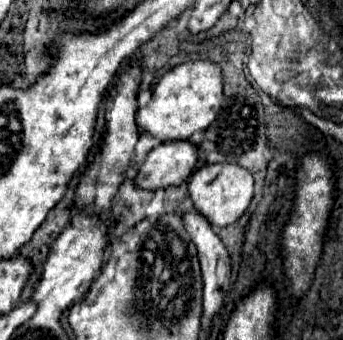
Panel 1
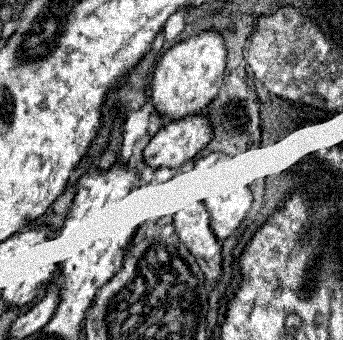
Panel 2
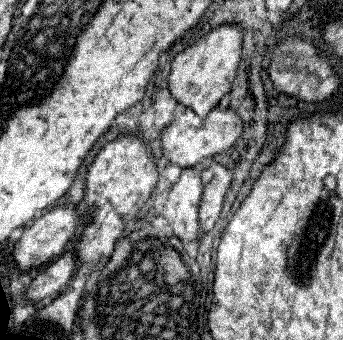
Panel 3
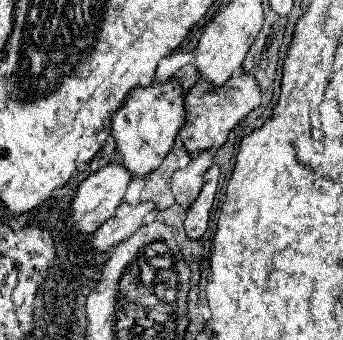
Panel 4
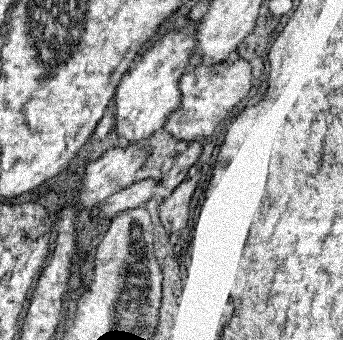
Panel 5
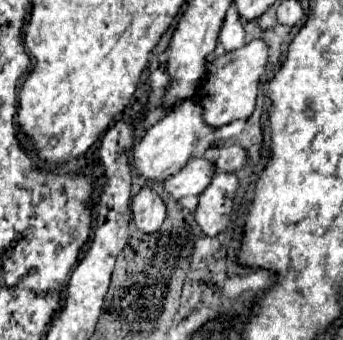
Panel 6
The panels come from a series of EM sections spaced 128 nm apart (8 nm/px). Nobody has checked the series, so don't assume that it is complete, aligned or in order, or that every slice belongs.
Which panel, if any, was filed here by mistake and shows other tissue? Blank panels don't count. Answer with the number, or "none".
none

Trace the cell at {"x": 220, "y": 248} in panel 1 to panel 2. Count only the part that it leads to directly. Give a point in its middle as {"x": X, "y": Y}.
{"x": 191, "y": 222}

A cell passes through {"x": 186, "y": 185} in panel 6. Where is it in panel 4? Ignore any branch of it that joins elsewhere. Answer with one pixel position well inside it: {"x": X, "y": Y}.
{"x": 129, "y": 217}

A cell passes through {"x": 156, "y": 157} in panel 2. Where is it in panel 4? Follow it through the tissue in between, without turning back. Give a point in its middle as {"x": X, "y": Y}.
{"x": 213, "y": 112}

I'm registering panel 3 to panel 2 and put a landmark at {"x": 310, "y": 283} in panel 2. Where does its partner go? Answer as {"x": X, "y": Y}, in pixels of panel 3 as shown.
{"x": 304, "y": 268}

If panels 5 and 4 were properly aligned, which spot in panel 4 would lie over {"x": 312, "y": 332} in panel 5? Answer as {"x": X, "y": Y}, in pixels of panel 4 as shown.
{"x": 306, "y": 330}

